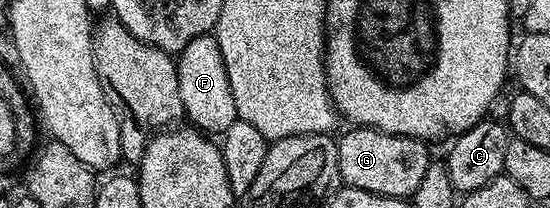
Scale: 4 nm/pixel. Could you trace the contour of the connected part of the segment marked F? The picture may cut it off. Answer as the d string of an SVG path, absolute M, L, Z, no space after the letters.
M206 35L191 39L181 53L176 54L177 74L179 75L179 99L185 108L184 116L190 117L192 124L206 135L223 135L231 123L239 120L235 111L235 98L231 95L231 83L227 79L227 67L223 63L223 55L219 51L216 36Z

